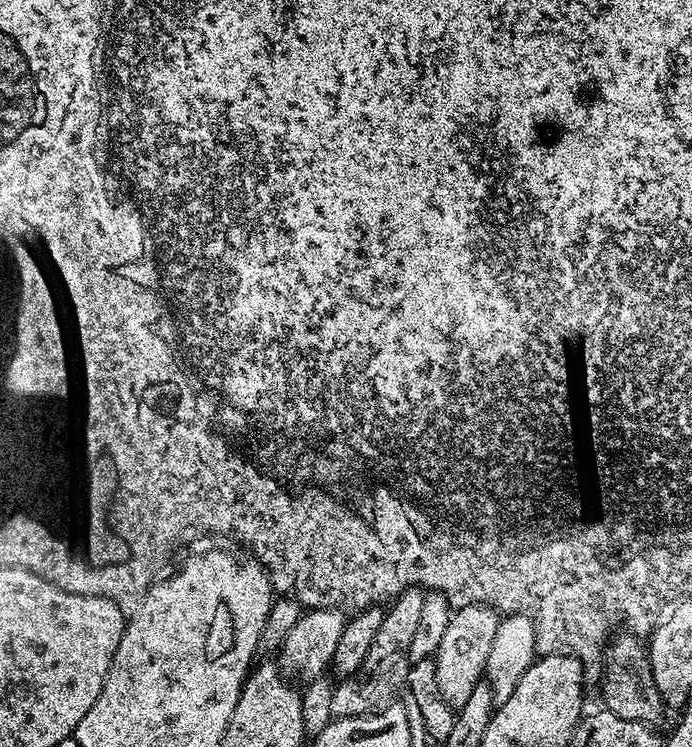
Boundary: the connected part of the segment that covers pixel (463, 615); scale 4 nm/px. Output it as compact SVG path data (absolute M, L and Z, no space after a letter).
M460 604L451 613L434 659L438 690L453 710L466 706L466 698L470 698L474 686L485 675L484 667L490 658L490 646L494 646L494 634L500 621L501 617L491 604Z

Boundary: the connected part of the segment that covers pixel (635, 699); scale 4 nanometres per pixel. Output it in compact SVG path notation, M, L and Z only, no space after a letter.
M622 630L607 641L602 652L604 652L603 707L614 713L616 717L630 721L642 721L647 724L653 723L652 720L664 710L664 703L656 688L643 641L632 632Z

